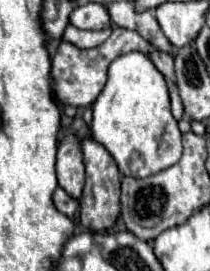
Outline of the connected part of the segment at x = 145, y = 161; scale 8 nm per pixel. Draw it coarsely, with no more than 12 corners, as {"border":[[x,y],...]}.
{"border":[[149,54],[109,64],[91,136],[125,176],[181,158]]}

